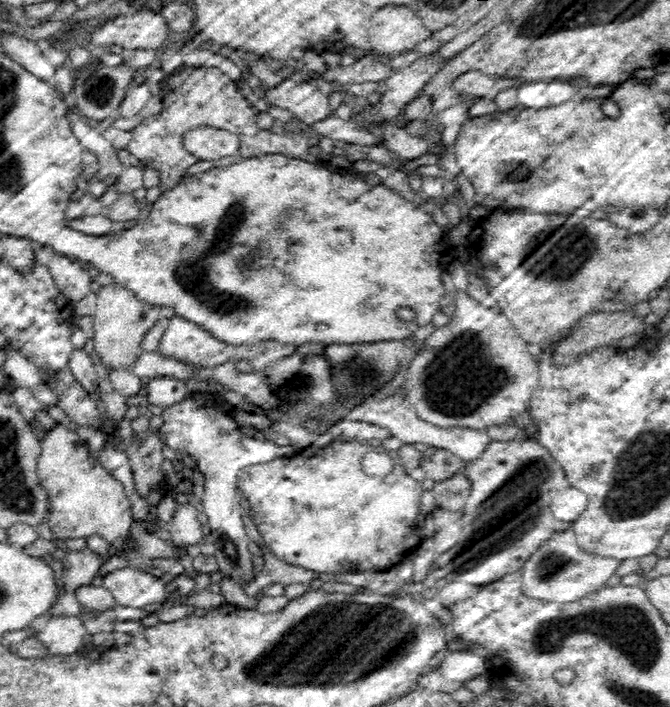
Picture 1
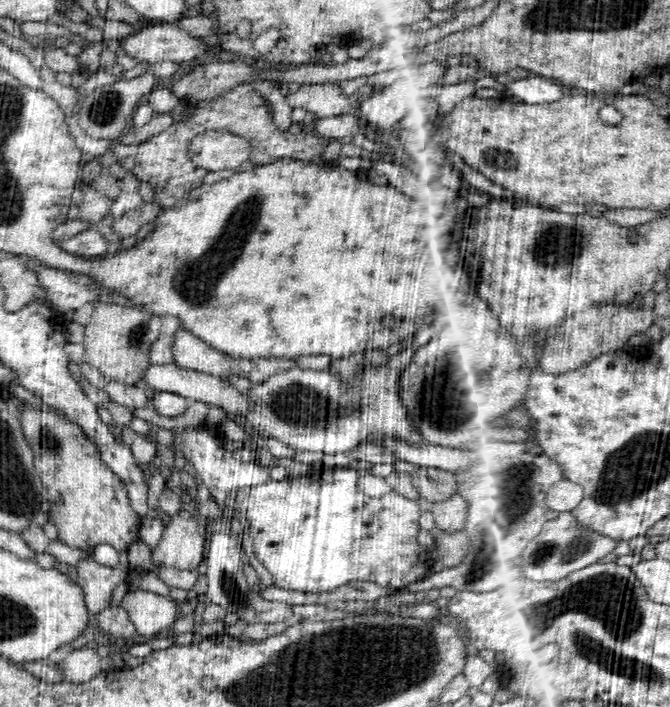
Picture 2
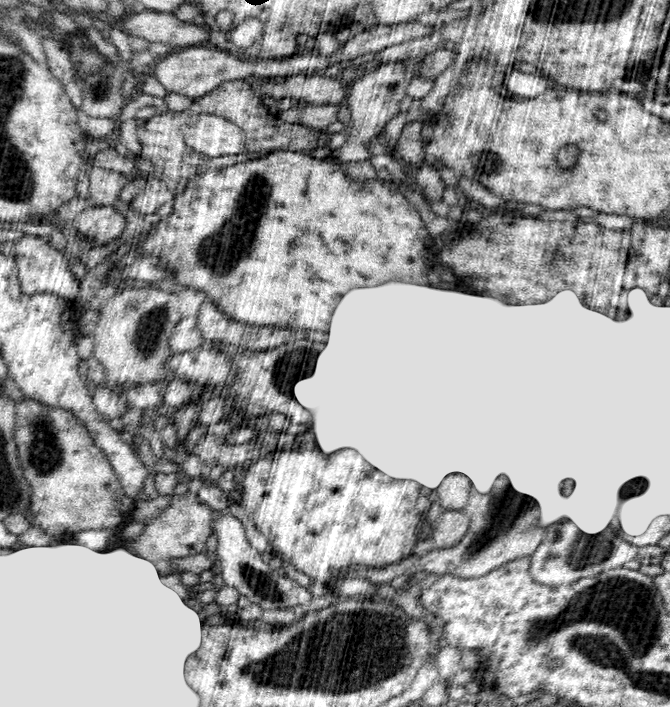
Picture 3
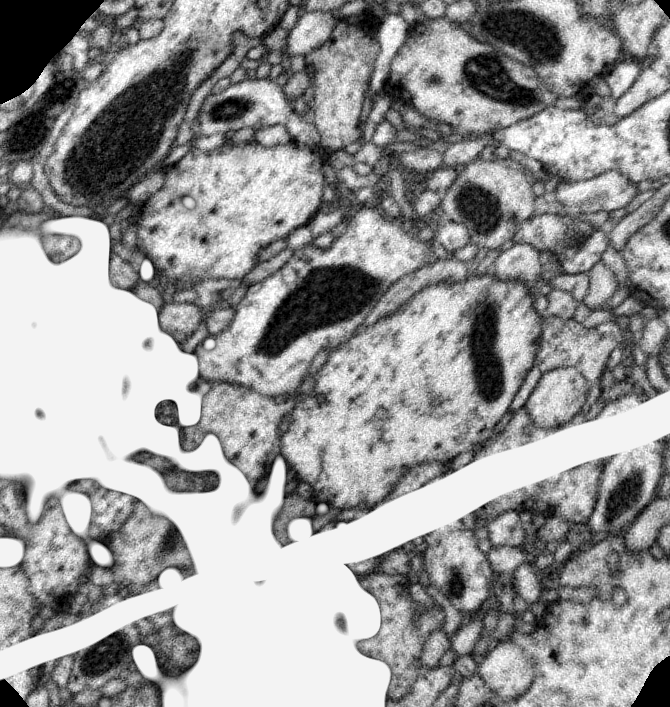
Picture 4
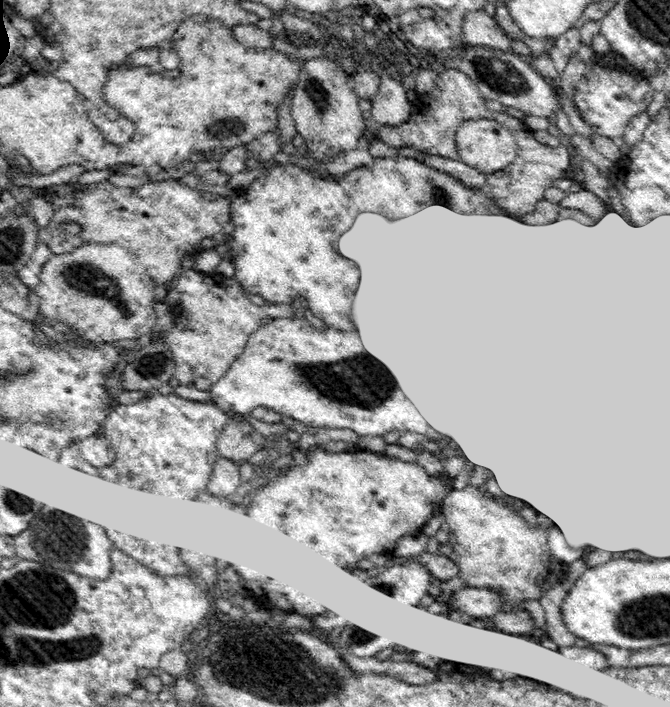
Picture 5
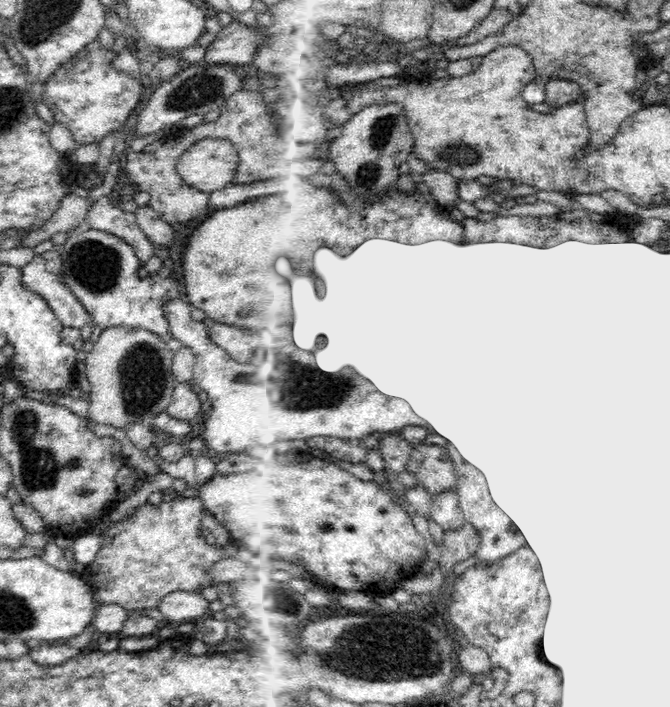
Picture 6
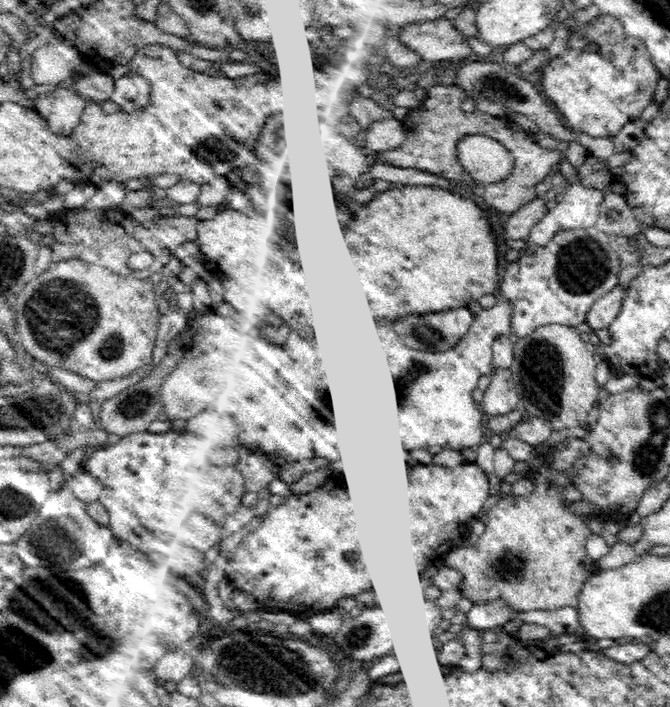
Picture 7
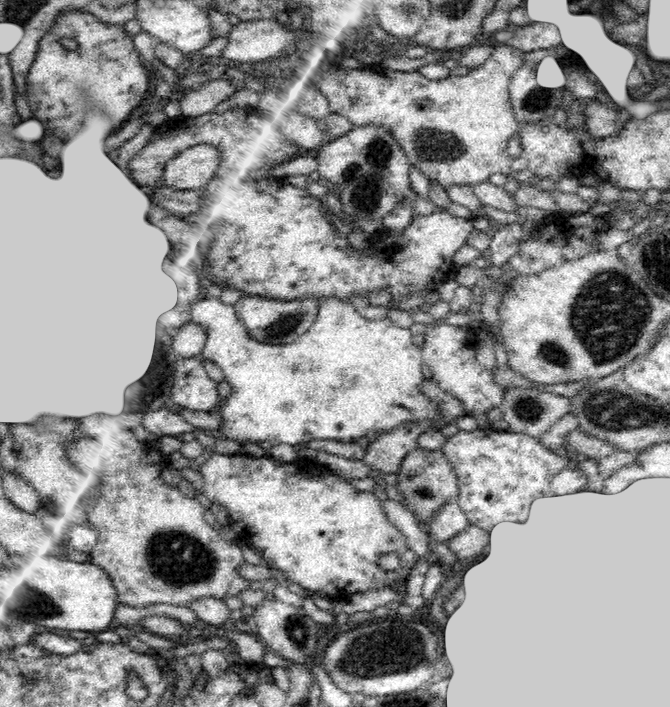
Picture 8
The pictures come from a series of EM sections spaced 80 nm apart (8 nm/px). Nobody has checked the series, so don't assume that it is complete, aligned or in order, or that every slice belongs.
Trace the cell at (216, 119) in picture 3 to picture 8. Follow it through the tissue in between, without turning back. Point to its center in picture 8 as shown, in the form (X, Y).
(193, 168)

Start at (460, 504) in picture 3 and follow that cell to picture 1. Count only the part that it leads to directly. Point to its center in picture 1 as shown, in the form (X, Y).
(451, 495)

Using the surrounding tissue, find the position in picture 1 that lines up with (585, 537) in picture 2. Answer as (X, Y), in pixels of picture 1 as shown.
(597, 552)

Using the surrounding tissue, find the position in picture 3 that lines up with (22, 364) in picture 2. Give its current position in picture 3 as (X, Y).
(32, 362)

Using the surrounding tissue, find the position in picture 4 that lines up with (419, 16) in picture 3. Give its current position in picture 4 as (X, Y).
(481, 667)

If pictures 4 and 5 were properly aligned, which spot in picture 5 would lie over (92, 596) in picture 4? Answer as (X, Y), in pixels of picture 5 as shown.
(8, 280)

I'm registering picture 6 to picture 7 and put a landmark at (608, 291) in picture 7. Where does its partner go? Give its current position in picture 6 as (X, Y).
(67, 290)

